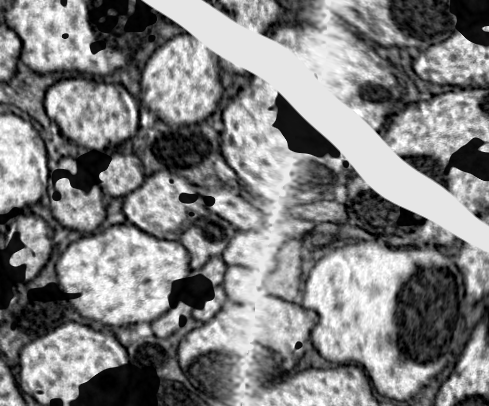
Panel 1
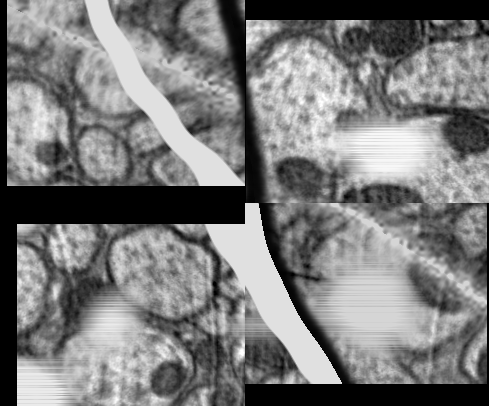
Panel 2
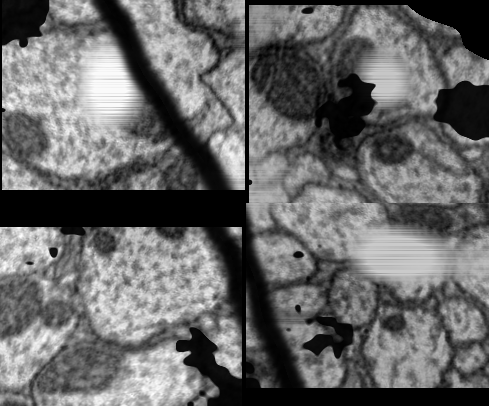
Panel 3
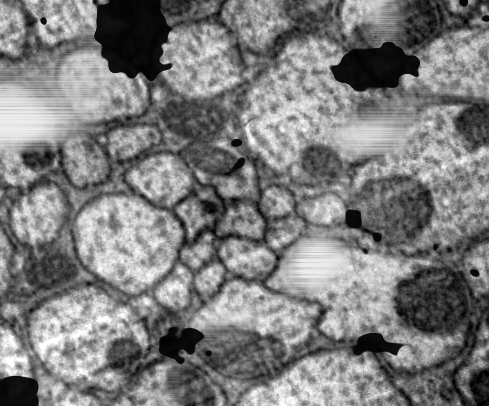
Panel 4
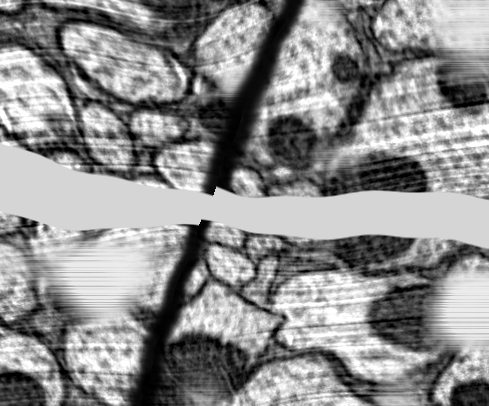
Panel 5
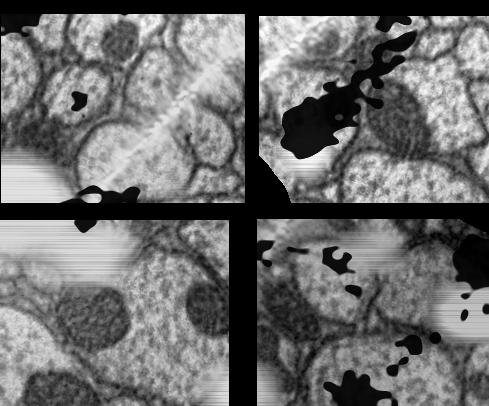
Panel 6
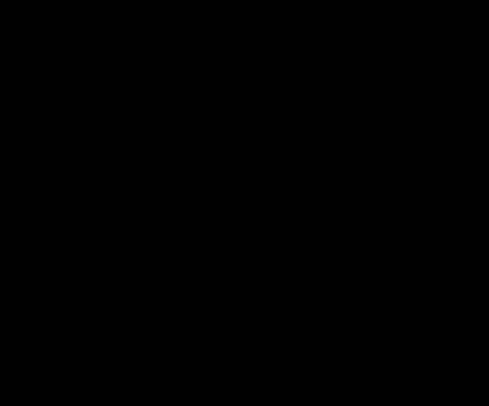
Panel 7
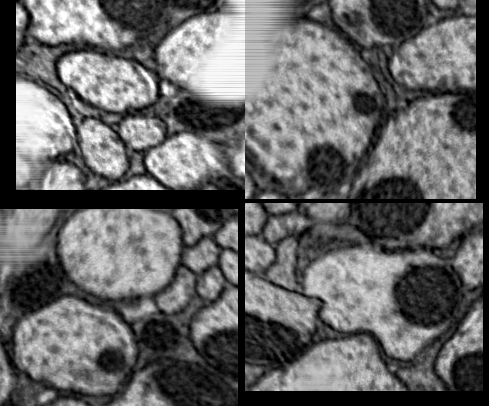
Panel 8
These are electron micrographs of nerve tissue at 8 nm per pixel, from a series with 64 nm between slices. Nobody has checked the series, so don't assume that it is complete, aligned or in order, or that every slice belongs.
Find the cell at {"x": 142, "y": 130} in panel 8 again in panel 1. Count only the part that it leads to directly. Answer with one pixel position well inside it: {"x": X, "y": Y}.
{"x": 116, "y": 176}

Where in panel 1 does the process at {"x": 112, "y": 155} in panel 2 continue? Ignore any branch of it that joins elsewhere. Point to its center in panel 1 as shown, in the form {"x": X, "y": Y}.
{"x": 76, "y": 197}

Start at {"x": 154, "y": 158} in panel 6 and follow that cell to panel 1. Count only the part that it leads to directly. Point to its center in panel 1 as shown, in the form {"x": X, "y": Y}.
{"x": 119, "y": 278}

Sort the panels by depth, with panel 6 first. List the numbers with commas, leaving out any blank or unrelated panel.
6, 4, 2, 3, 5, 8, 1

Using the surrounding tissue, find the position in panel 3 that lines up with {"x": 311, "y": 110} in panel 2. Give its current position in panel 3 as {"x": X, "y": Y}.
{"x": 130, "y": 269}

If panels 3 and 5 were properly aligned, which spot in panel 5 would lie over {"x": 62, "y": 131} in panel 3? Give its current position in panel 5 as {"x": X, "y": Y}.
{"x": 434, "y": 115}

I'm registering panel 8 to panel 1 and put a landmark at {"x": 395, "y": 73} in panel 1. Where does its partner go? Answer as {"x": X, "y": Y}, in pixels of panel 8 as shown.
{"x": 377, "y": 78}

